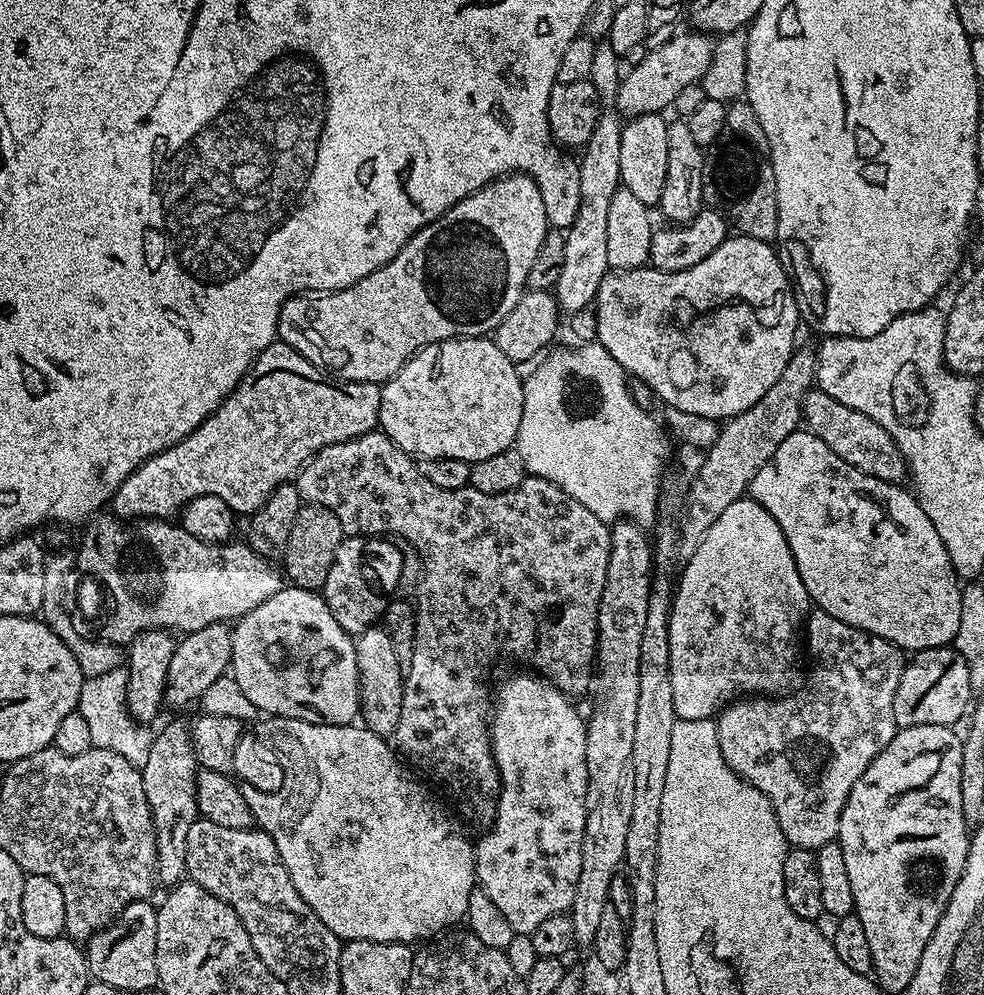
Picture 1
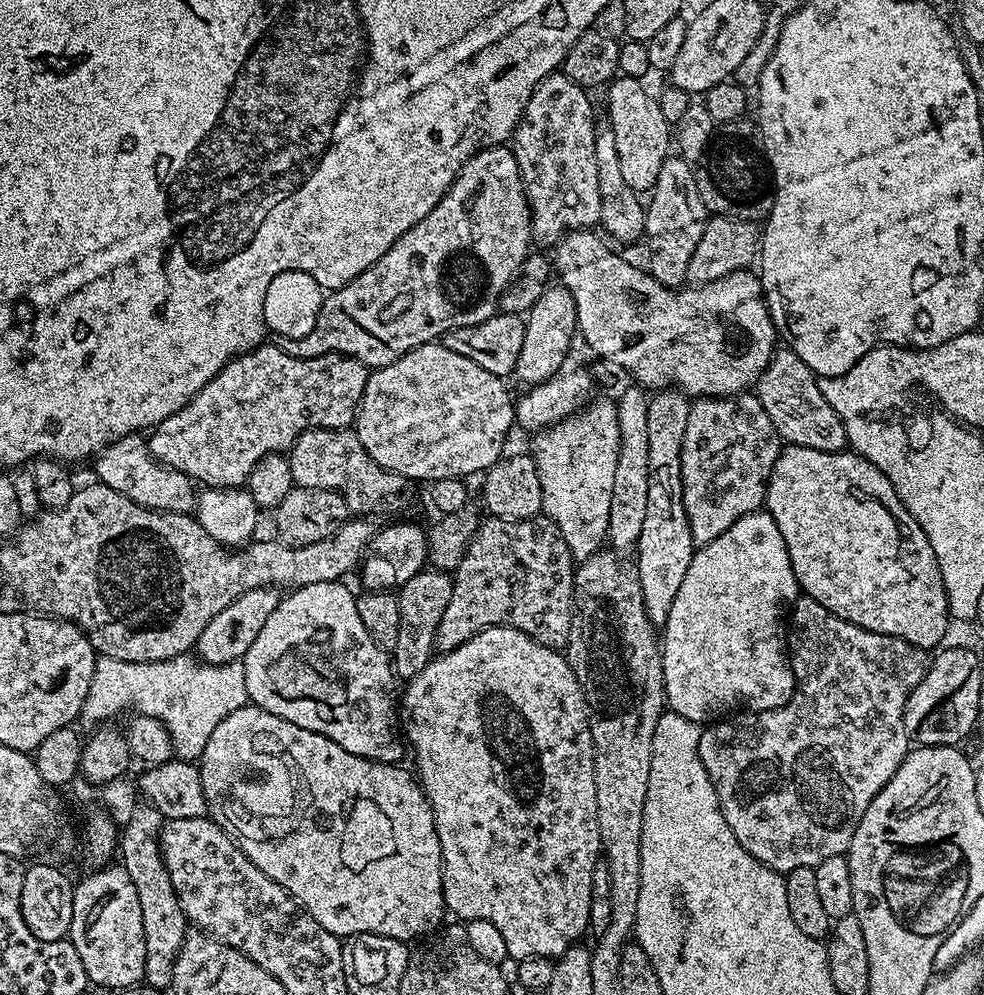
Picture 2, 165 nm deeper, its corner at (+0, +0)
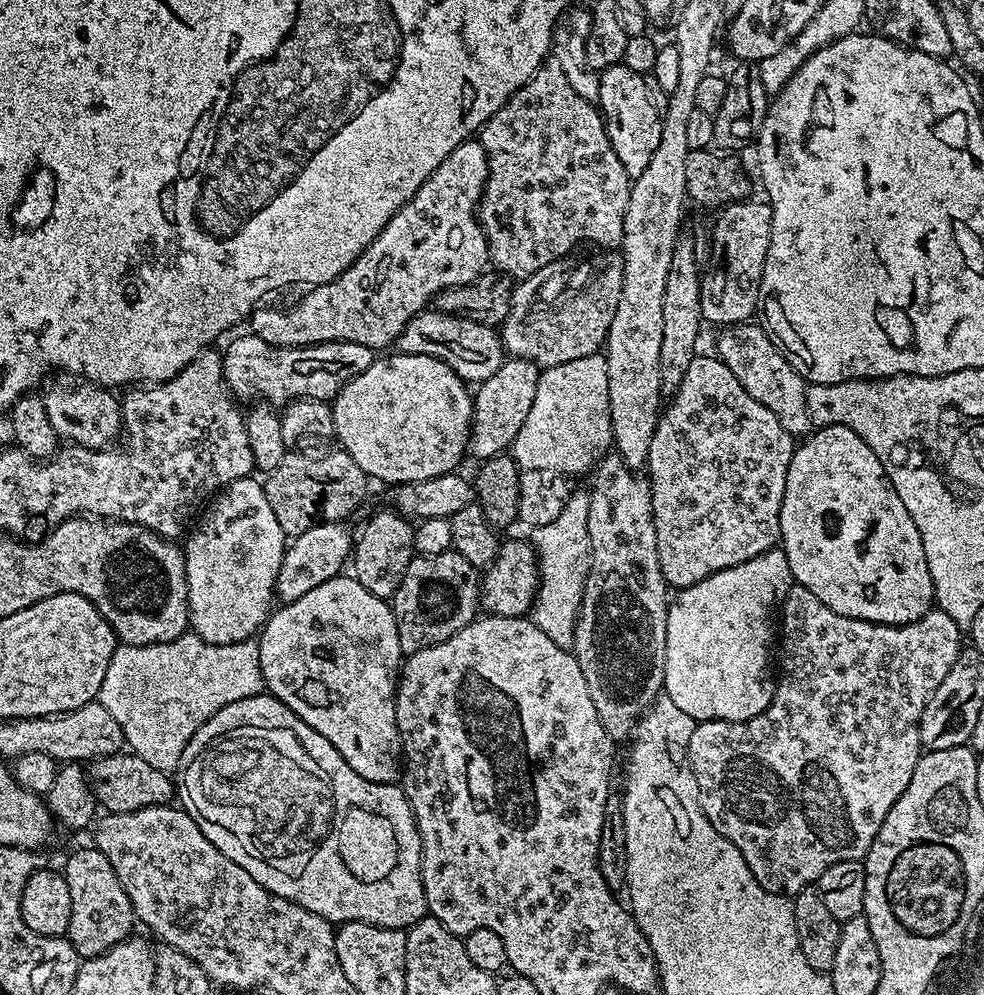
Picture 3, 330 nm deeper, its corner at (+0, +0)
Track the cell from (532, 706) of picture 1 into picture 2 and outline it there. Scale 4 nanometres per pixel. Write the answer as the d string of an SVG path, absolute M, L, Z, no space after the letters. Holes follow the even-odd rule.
M484 628L477 634L472 636L466 642L462 642L460 646L450 650L449 652L441 652L433 655L428 664L419 672L413 680L407 681L404 692L404 701L399 701L398 716L402 721L402 732L406 737L407 747L410 752L416 755L415 775L420 781L420 787L424 789L426 798L432 807L434 814L434 826L438 834L438 842L442 850L442 858L444 859L444 907L449 913L452 912L457 921L467 922L470 920L485 920L498 926L503 940L506 941L506 950L509 957L516 960L531 960L534 956L546 956L549 958L558 958L567 948L572 947L581 939L583 932L589 931L588 919L590 918L590 886L592 885L592 875L594 874L594 866L596 861L601 859L602 852L600 847L600 831L598 830L598 798L596 797L596 787L594 786L594 774L592 773L592 735L590 734L590 726L588 725L588 703L584 700L584 691L582 686L576 682L574 670L568 666L567 659L562 658L559 651L546 647L544 644L537 644L534 638L521 634L516 628Z

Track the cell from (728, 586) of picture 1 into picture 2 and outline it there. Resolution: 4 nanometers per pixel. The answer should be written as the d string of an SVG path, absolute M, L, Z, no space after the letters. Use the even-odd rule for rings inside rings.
M766 510L751 512L738 518L738 522L734 522L730 530L718 534L714 542L699 545L693 551L690 570L686 570L686 578L682 578L682 586L674 597L674 606L670 606L670 618L666 618L666 622L662 625L664 694L667 707L682 718L690 718L697 722L712 722L735 713L739 708L750 712L765 712L786 706L796 693L796 679L786 647L786 610L791 609L799 595L801 595L800 583L796 580L794 566L790 566L790 554L786 550L786 542L782 542L782 530L778 530L778 522L774 522L774 518Z

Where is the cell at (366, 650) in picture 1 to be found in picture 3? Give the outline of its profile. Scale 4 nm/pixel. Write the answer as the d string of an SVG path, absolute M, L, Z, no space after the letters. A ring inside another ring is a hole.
M395 510L376 513L355 537L350 568L359 584L366 586L370 594L391 601L392 596L402 586L402 574L406 574L406 566L410 566L415 548L415 532L413 521L400 515Z

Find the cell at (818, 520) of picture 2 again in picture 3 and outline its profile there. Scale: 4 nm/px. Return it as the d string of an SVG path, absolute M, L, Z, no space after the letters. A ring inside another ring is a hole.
M820 426L811 434L803 437L802 442L795 445L790 466L786 470L786 490L782 498L782 510L780 511L780 538L786 558L790 562L792 579L801 584L818 602L822 602L834 614L849 616L855 620L869 620L872 624L909 624L918 618L922 618L933 607L932 579L930 578L930 566L926 566L926 550L922 546L922 538L918 534L918 526L914 526L914 518L910 518L910 510L902 506L902 498L898 498L898 490L890 482L882 462L878 462L878 454L854 434L846 426Z

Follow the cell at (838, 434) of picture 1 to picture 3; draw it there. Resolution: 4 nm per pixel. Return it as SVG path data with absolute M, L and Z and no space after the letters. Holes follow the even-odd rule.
M756 322L734 324L725 327L721 332L724 333L716 340L715 355L726 366L730 366L730 370L734 370L734 378L738 378L738 382L742 382L746 394L750 394L750 398L762 402L762 406L766 406L766 410L770 410L774 414L774 418L778 418L778 422L782 422L782 430L786 430L794 438L809 435L813 431L814 425L806 406L806 382L797 374L794 366L790 366L787 356L784 355L775 339Z

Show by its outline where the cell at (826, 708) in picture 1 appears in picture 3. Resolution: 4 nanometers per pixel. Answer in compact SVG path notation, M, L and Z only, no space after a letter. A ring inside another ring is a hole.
M793 583L782 605L782 619L778 624L778 683L776 693L762 714L749 720L734 722L728 720L701 720L694 734L690 734L688 761L694 778L698 782L700 805L708 821L746 858L746 866L758 878L760 885L779 896L795 897L797 892L819 880L821 874L834 862L847 860L863 861L870 846L886 818L890 806L898 802L902 790L910 786L914 766L918 766L922 749L920 747L920 715L934 690L942 686L942 678L950 674L950 666L958 658L962 647L962 630L945 612L929 610L925 616L909 624L872 624L869 620L855 620L842 614L834 614L810 590Z

